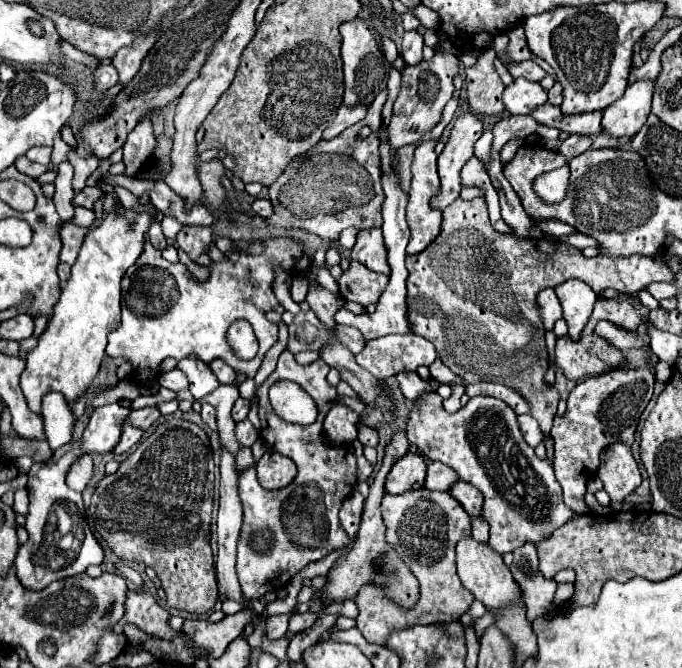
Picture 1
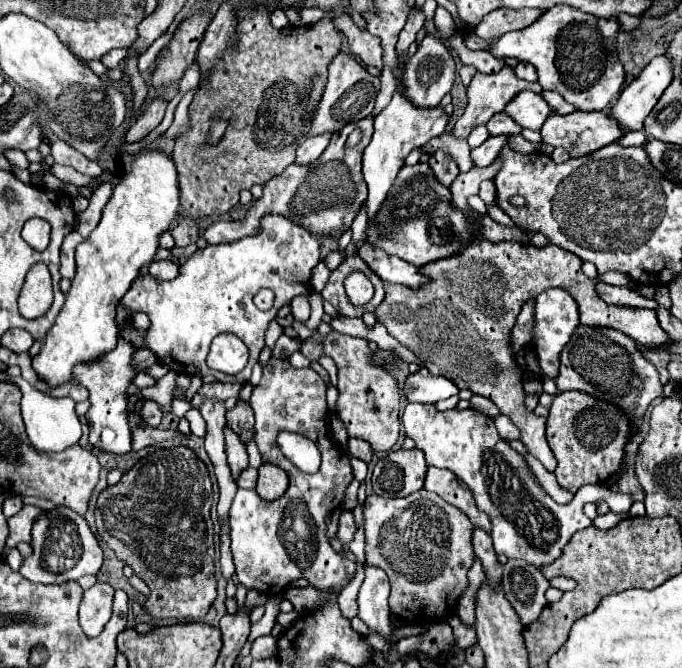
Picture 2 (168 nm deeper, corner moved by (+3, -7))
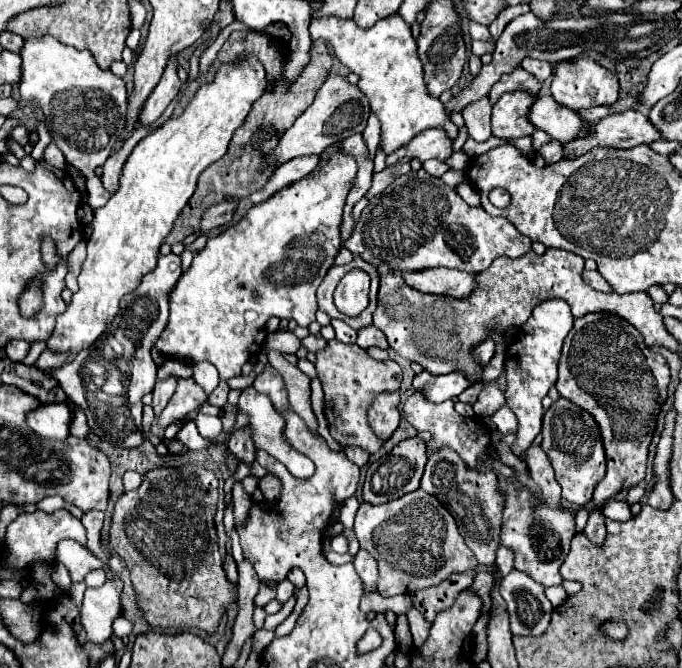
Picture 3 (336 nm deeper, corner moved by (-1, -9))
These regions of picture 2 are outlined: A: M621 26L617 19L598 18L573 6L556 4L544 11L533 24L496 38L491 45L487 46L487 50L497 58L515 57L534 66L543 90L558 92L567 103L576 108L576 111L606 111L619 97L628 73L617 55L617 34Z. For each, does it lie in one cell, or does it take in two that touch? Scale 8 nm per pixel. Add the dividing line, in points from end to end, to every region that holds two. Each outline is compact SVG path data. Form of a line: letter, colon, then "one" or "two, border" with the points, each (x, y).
A: one

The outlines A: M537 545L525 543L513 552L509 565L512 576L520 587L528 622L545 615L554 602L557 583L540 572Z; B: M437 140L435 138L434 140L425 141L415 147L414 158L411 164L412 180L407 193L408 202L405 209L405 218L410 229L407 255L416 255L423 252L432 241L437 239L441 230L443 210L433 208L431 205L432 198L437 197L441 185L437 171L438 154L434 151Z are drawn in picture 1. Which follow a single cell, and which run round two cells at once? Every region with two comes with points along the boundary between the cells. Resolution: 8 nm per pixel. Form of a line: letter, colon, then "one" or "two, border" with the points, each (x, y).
A: one
B: one

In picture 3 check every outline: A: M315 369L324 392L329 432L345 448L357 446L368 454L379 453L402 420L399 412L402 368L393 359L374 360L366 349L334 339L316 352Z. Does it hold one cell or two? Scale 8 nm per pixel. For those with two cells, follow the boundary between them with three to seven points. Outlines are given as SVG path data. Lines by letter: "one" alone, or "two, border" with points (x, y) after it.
A: two, border (399, 390), (381, 390), (372, 398), (365, 409), (368, 428), (383, 443)

